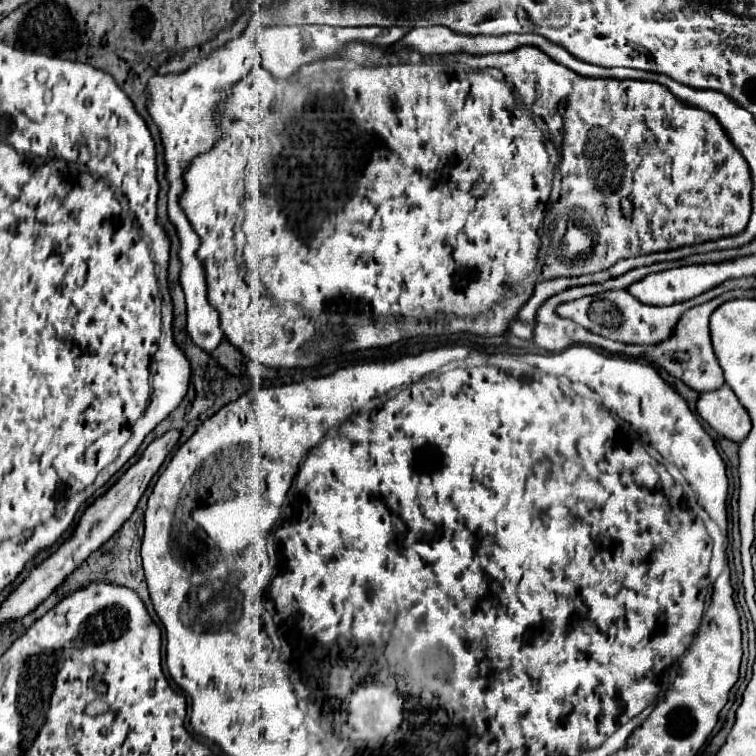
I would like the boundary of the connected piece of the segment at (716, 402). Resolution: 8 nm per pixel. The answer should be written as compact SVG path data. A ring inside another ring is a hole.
M726 384L714 392L700 394L696 410L718 434L734 442L742 442L752 428L746 408Z

